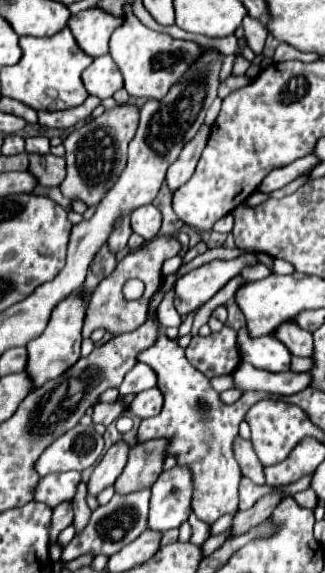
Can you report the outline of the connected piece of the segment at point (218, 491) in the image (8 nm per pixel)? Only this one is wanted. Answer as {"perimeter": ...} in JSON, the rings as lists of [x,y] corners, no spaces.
{"perimeter":[[[166,335],[138,355],[138,361],[150,365],[158,375],[158,389],[164,393],[164,407],[160,415],[144,419],[138,427],[138,441],[148,441],[156,437],[166,437],[170,441],[168,453],[178,455],[180,465],[190,465],[194,473],[194,499],[192,507],[200,521],[214,523],[226,513],[238,511],[238,485],[242,479],[240,465],[234,457],[234,439],[238,437],[238,425],[242,423],[246,411],[268,393],[244,393],[234,405],[220,401],[220,395],[212,389],[210,379],[194,369],[184,349]]]}

